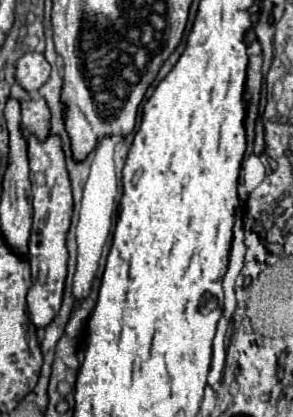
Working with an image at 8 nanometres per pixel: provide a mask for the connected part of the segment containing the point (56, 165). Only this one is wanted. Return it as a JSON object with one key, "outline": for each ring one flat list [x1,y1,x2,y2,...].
{"outline":[[49,136,47,140,29,138,29,166,31,166,31,190,33,190,33,230,29,240,29,264,33,286,27,294,27,310,35,328,45,328,51,324,61,308,63,282,67,272,67,248,65,234,71,224,73,196,71,184,65,170,65,154,61,150,61,140]]}

